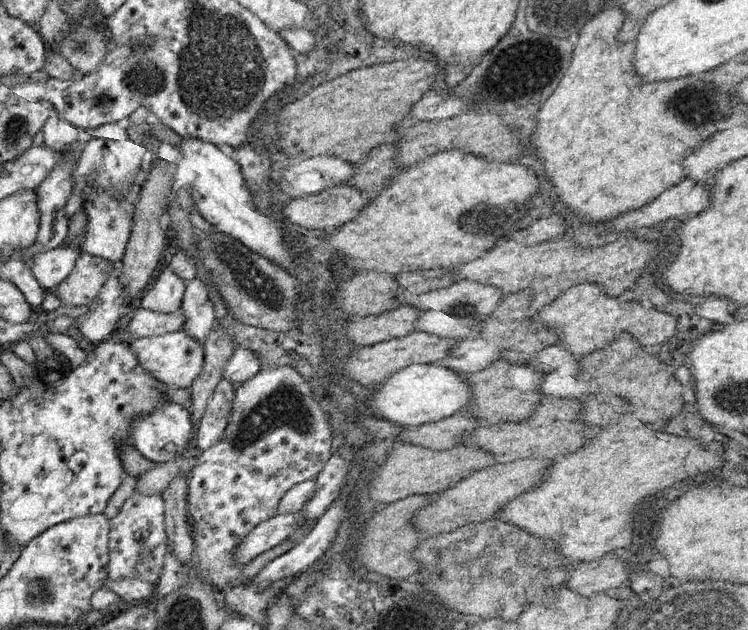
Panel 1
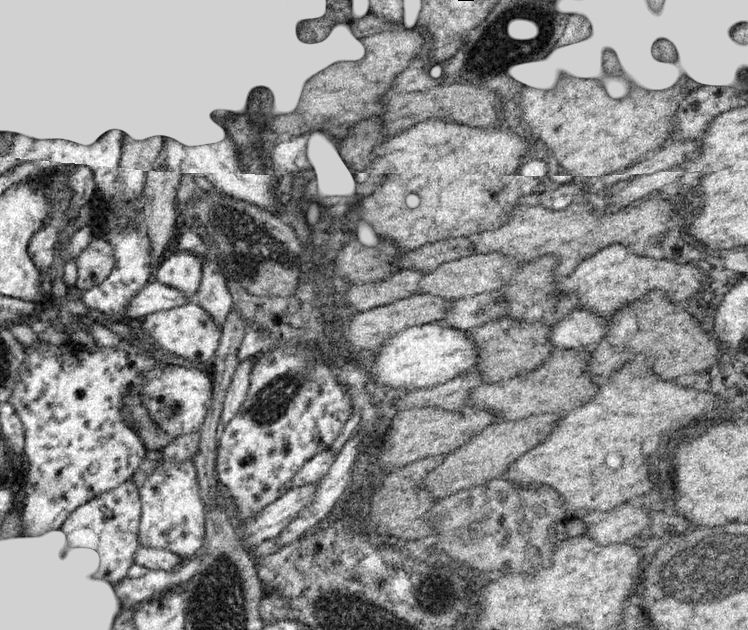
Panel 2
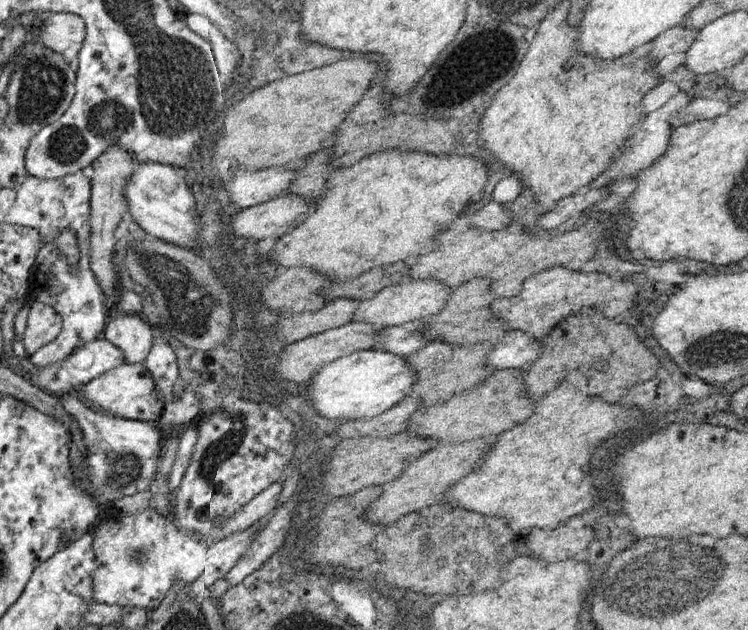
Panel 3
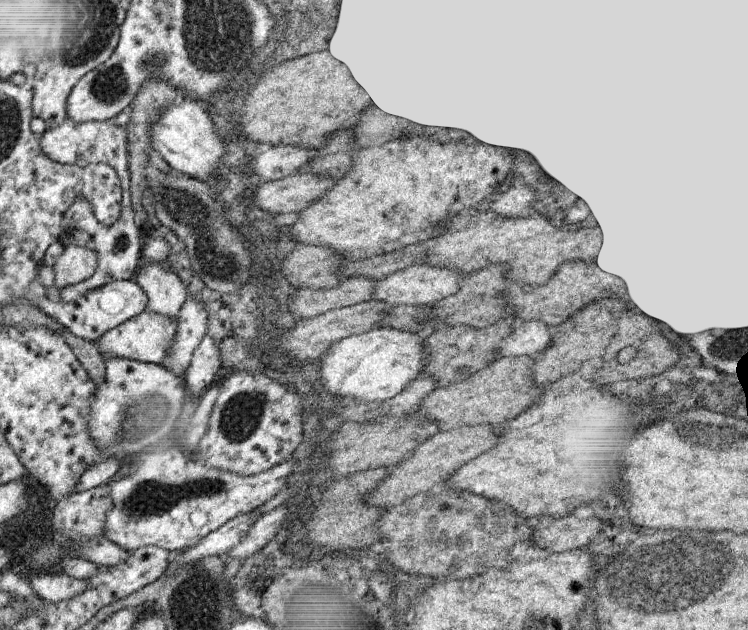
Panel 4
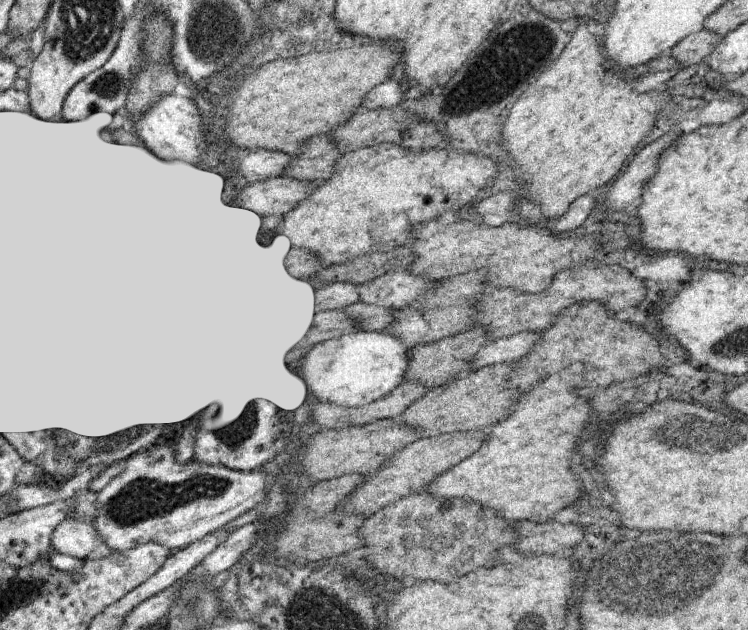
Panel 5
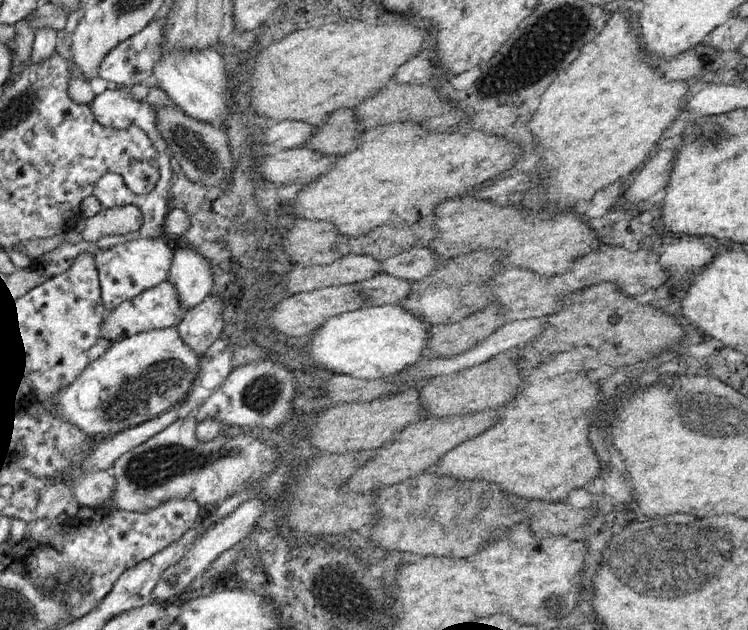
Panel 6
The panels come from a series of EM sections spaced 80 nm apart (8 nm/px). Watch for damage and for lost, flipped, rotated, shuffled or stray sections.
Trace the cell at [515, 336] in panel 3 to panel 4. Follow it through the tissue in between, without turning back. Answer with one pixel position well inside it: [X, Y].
[529, 339]

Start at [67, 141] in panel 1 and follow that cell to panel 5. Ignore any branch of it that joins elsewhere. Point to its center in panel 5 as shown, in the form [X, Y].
[83, 27]

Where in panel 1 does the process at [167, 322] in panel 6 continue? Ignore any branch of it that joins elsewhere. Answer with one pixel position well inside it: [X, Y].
[177, 359]

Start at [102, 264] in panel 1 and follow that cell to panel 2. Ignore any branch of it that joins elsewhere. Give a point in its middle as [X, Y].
[96, 262]

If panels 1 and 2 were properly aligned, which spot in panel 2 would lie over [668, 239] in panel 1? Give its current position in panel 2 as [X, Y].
[704, 191]

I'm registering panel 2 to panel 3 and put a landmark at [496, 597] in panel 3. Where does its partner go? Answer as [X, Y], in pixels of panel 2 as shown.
[530, 579]

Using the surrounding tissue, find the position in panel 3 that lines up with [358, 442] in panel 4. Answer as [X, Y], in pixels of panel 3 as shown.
[332, 468]

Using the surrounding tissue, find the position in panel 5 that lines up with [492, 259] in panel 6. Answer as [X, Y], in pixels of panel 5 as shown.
[456, 285]

